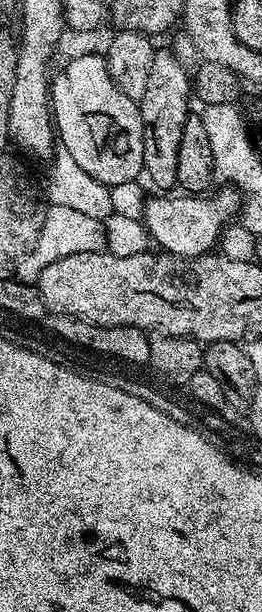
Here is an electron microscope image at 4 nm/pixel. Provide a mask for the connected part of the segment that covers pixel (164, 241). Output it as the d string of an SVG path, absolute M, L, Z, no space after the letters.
M221 188L218 194L210 193L205 196L180 196L181 198L169 198L173 196L153 196L145 199L145 213L143 221L149 229L149 237L154 243L157 242L166 254L177 254L181 258L198 258L200 254L210 253L220 243L221 234L226 226L230 225L240 215L241 193L232 188Z

